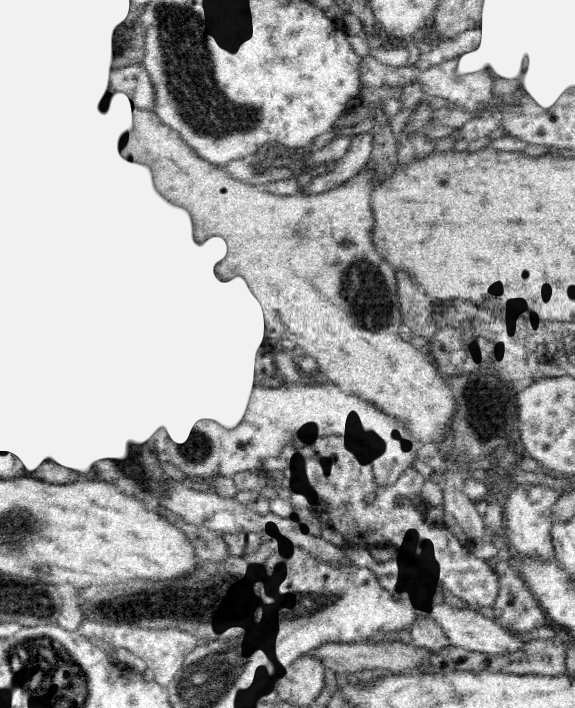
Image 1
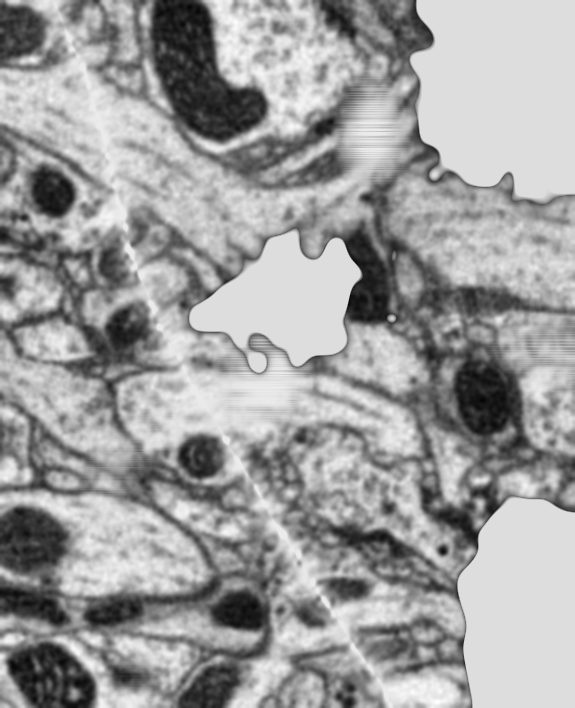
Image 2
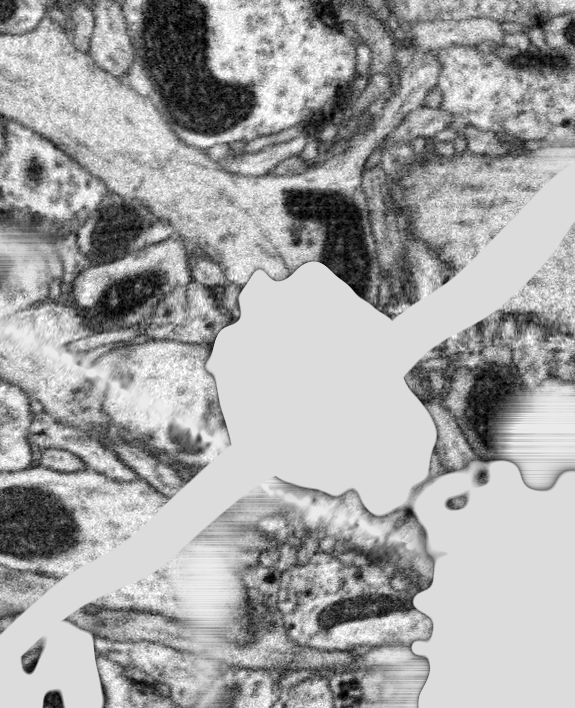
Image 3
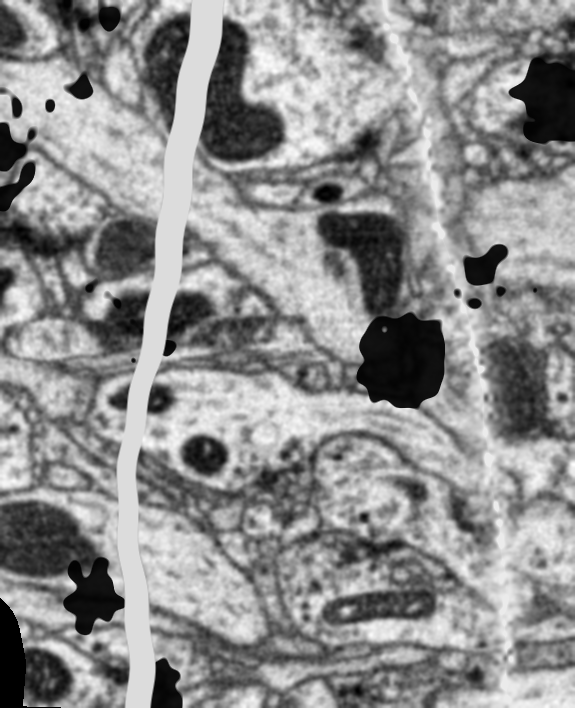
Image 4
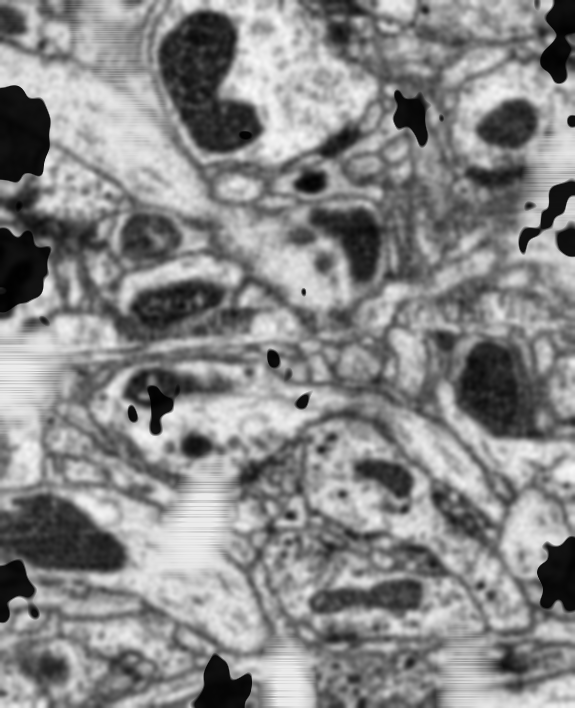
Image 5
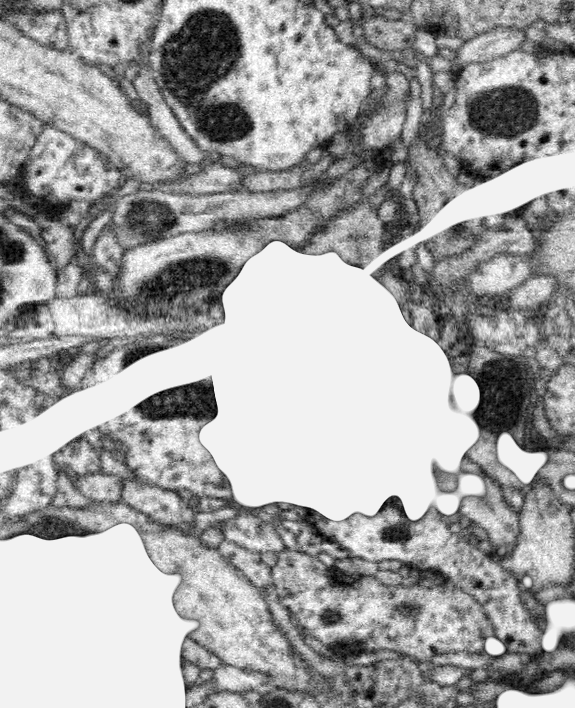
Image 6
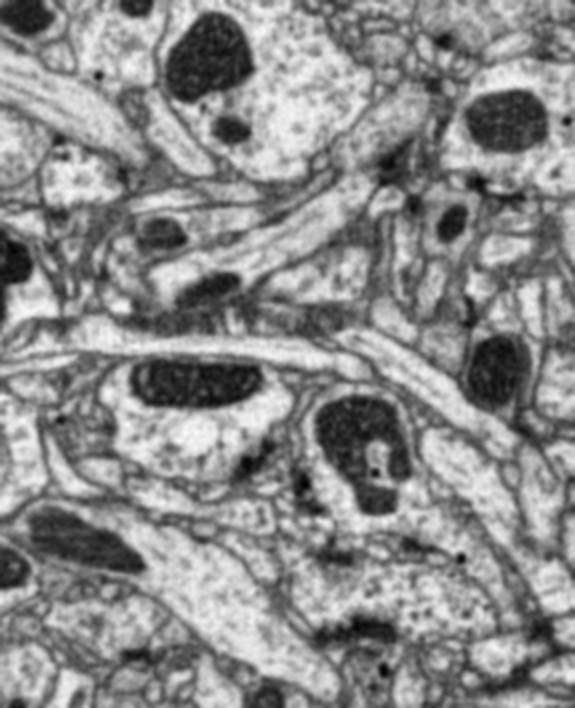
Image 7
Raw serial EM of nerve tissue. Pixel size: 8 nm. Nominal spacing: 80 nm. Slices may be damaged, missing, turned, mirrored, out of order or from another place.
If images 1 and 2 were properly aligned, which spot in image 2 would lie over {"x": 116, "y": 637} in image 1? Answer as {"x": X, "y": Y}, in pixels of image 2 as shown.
{"x": 120, "y": 646}

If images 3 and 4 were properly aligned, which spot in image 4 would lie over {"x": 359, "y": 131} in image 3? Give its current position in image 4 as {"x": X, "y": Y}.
{"x": 397, "y": 157}

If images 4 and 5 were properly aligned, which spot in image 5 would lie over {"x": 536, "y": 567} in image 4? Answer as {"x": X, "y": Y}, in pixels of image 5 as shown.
{"x": 524, "y": 572}

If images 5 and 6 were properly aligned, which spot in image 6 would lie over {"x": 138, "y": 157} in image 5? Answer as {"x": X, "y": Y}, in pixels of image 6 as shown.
{"x": 133, "y": 145}

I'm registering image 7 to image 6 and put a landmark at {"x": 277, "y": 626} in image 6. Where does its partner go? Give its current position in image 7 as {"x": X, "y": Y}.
{"x": 272, "y": 613}

